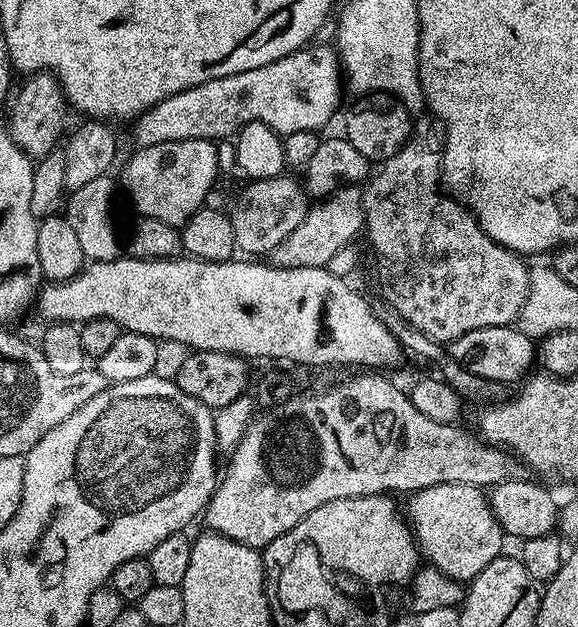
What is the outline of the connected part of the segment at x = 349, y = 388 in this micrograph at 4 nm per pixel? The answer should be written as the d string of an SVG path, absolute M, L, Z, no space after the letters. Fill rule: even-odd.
M366 371L361 375L363 377L354 377L351 381L330 385L327 389L320 390L319 393L302 393L299 397L298 394L292 395L282 404L274 406L273 409L259 412L253 418L238 445L229 454L229 457L231 456L230 462L224 465L224 472L221 474L218 487L214 490L214 494L210 497L210 503L204 510L204 518L206 517L207 523L210 524L207 526L213 532L219 533L220 536L226 537L230 541L244 543L248 547L261 551L268 543L272 543L272 539L280 539L280 535L284 535L284 531L292 531L292 527L296 527L296 523L300 523L300 519L304 519L312 511L316 511L316 507L324 507L324 503L328 503L332 499L371 497L377 493L409 495L417 493L419 489L424 487L436 487L440 483L464 483L486 491L500 483L527 480L527 466L523 465L514 454L507 453L505 449L497 445L487 445L477 436L474 438L465 433L464 430L458 429L457 424L436 423L436 419L428 419L428 415L424 415L424 411L416 408L411 394L407 390L406 394L404 390L397 389L388 378L384 377L386 375L379 375L374 371Z

